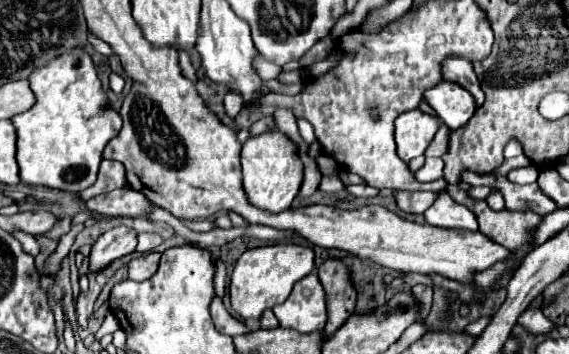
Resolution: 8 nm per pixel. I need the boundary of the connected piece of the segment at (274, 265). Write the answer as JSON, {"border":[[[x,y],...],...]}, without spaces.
{"border":[[[276,244],[276,246],[246,250],[234,266],[230,288],[228,288],[232,310],[242,320],[260,320],[262,312],[274,308],[276,304],[282,304],[290,296],[292,286],[300,278],[308,276],[312,268],[314,268],[314,252],[308,246]]]}

